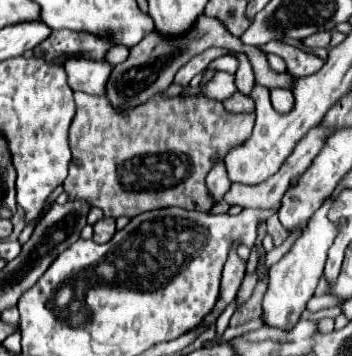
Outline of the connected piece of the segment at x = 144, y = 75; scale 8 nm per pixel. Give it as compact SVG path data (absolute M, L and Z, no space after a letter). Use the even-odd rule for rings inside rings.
M200 16L198 24L194 26L194 32L190 32L190 36L186 36L186 40L178 40L178 44L166 44L166 40L162 40L162 36L158 36L158 32L148 34L140 44L136 44L134 48L130 48L130 56L122 62L116 64L112 68L112 74L108 78L106 84L106 98L112 104L112 108L126 112L130 108L136 108L140 104L144 104L146 100L150 100L156 94L162 94L174 80L174 74L178 72L180 66L186 64L186 60L190 60L192 56L196 56L198 52L204 52L212 46L222 46L222 48L232 48L232 50L240 50L244 54L248 54L252 66L254 66L254 78L256 84L272 90L272 88L294 88L296 76L292 76L290 72L284 74L276 74L270 66L268 60L262 58L262 52L258 48L245 45L240 38L228 34L228 30L224 28L222 22L218 22L216 18L208 18L208 16Z

